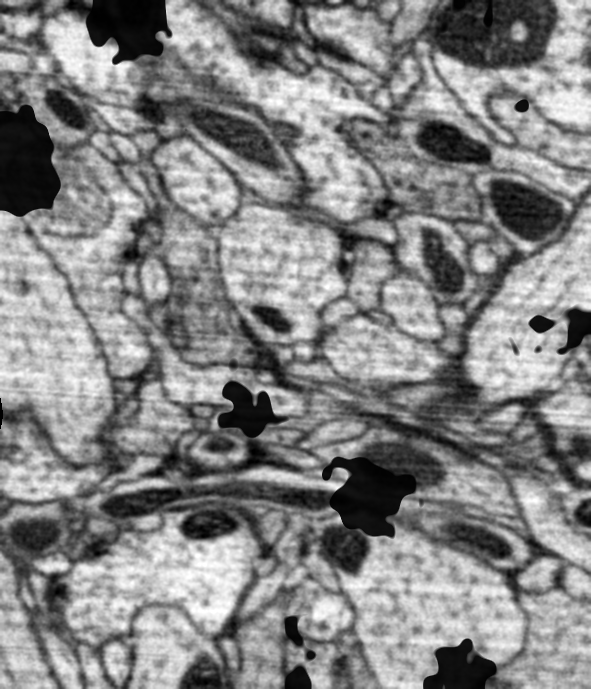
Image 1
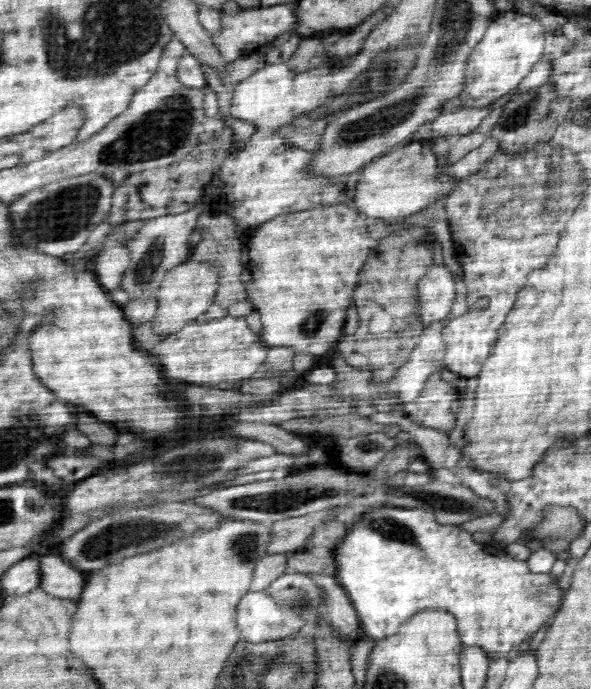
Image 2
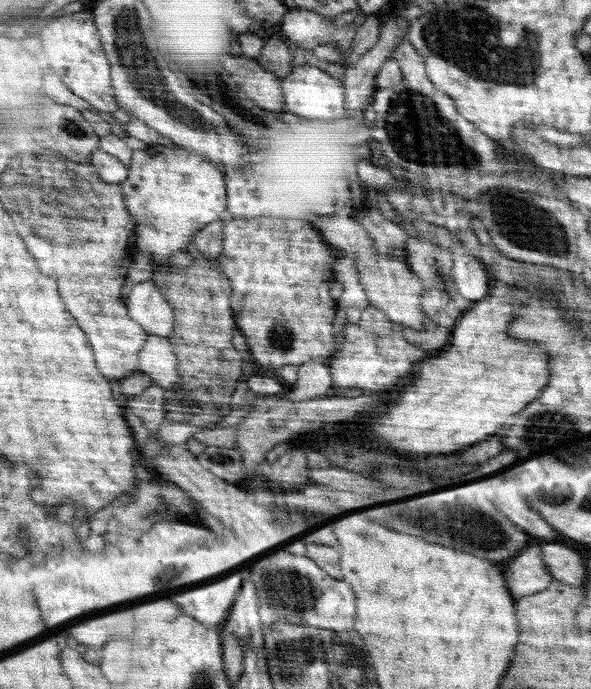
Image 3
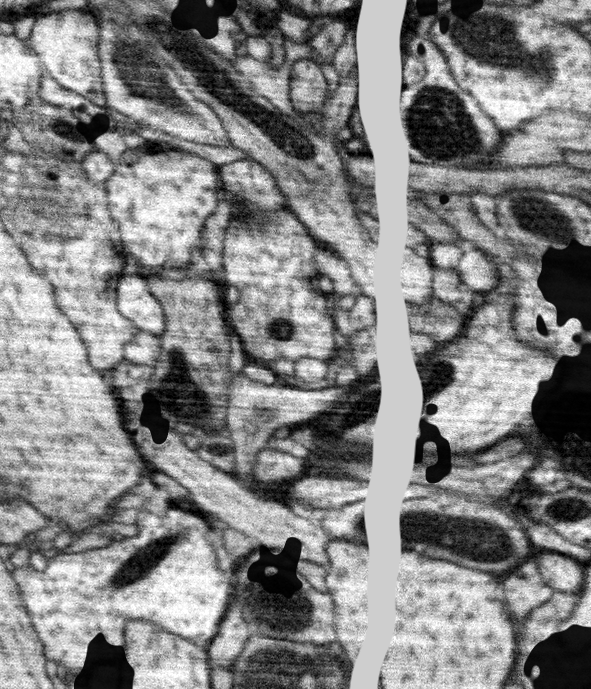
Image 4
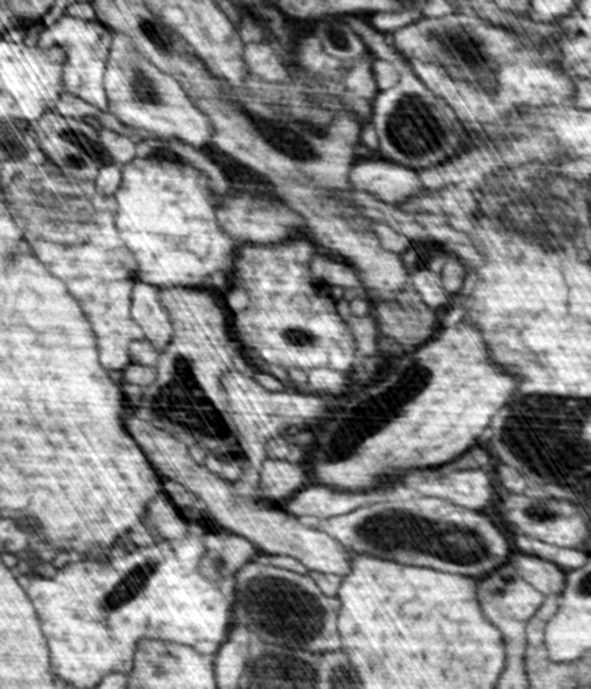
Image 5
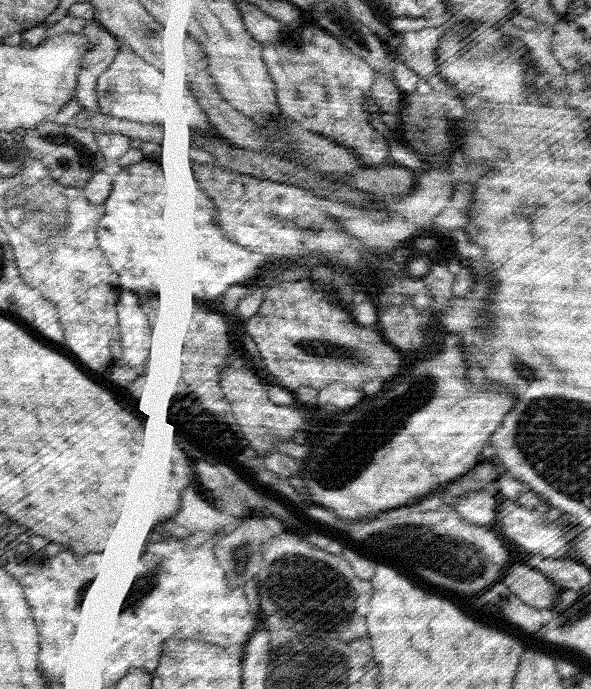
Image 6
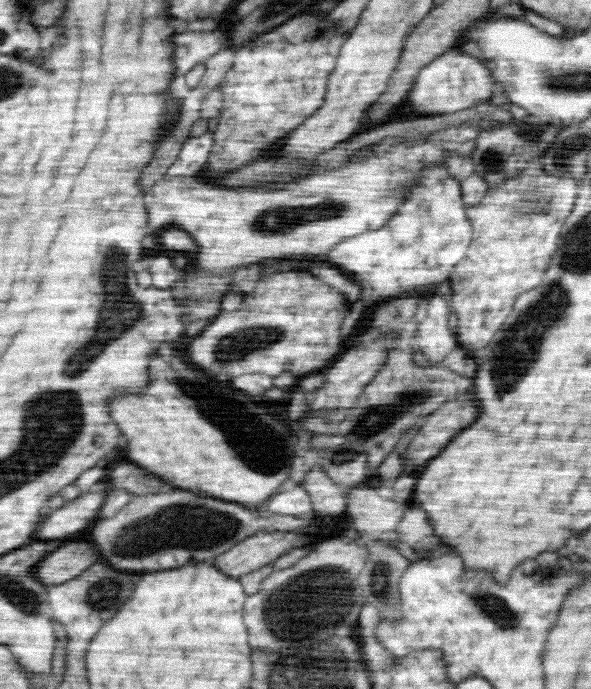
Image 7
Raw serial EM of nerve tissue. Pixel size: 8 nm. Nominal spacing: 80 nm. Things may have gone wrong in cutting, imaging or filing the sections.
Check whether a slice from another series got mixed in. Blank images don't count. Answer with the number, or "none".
none

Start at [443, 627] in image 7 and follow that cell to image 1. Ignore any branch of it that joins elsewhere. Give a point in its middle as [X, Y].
[202, 560]

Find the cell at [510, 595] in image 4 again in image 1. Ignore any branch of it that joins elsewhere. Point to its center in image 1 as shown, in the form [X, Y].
[543, 574]

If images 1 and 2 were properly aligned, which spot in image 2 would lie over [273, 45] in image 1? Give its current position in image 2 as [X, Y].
[317, 45]

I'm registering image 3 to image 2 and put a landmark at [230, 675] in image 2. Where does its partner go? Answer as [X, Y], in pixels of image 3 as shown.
[364, 665]

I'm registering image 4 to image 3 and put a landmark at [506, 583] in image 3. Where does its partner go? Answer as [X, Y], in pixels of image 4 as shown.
[510, 592]

